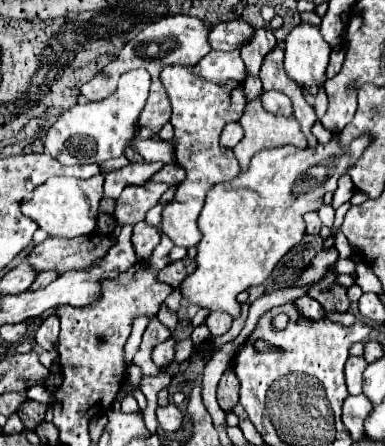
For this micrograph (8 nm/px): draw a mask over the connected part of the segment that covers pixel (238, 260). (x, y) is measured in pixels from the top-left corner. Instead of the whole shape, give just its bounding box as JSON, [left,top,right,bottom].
[179,134,369,318]

